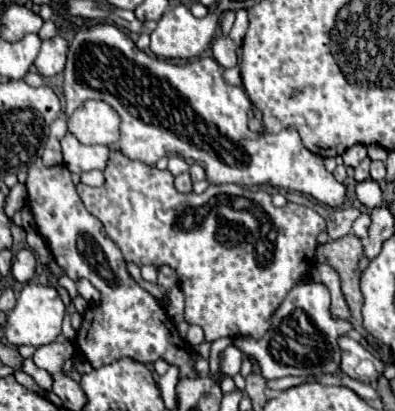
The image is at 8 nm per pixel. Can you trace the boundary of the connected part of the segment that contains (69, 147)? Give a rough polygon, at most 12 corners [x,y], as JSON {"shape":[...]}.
{"shape":[[73,134],[61,140],[65,166],[105,170],[107,146],[83,146]]}

